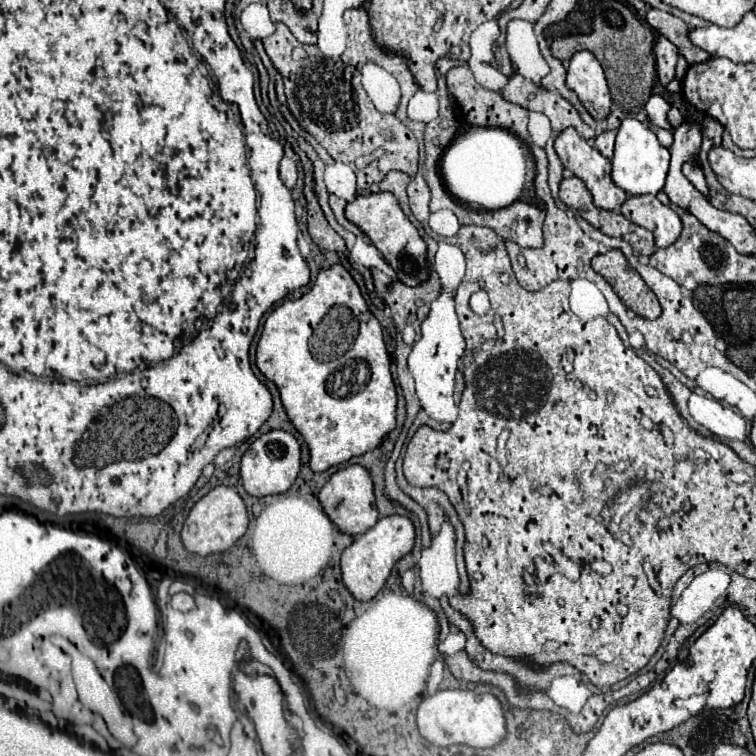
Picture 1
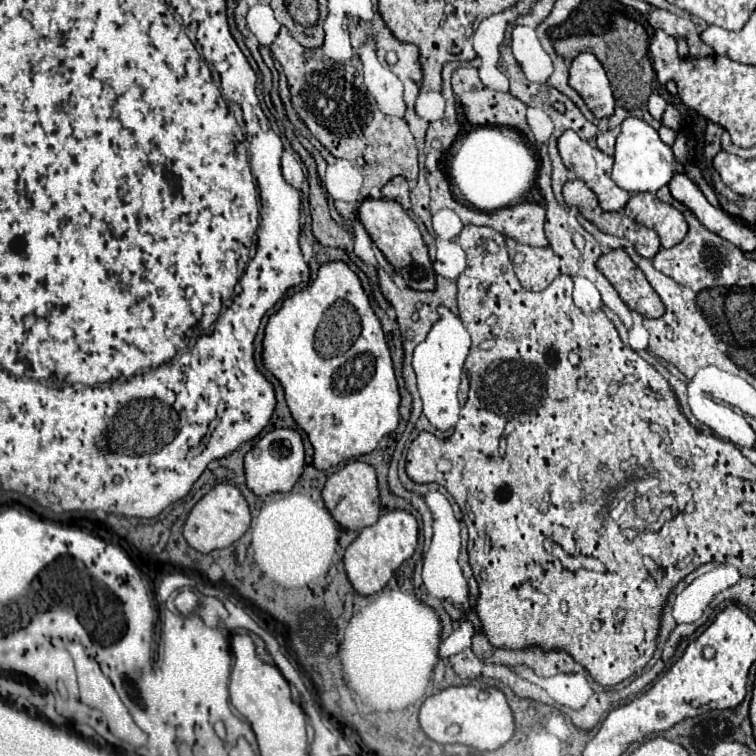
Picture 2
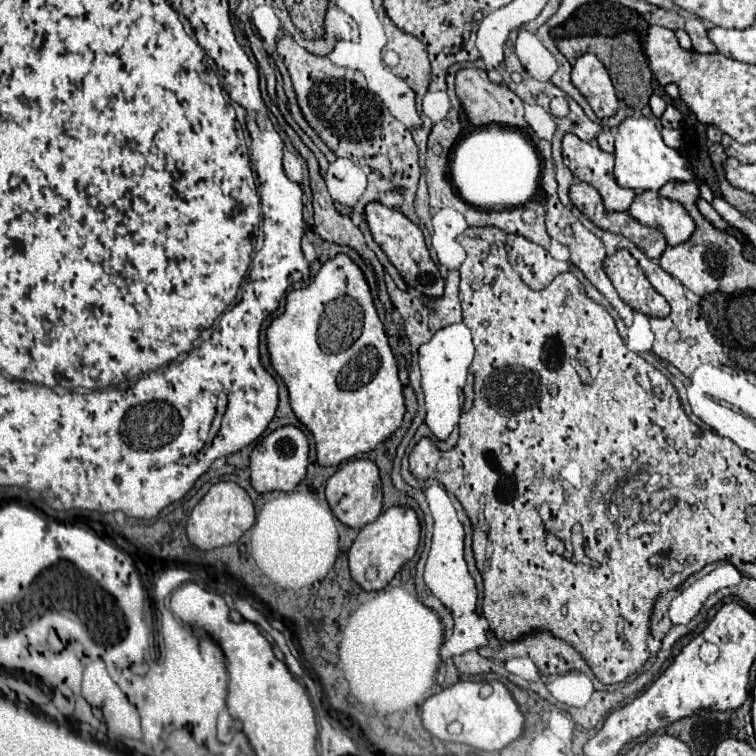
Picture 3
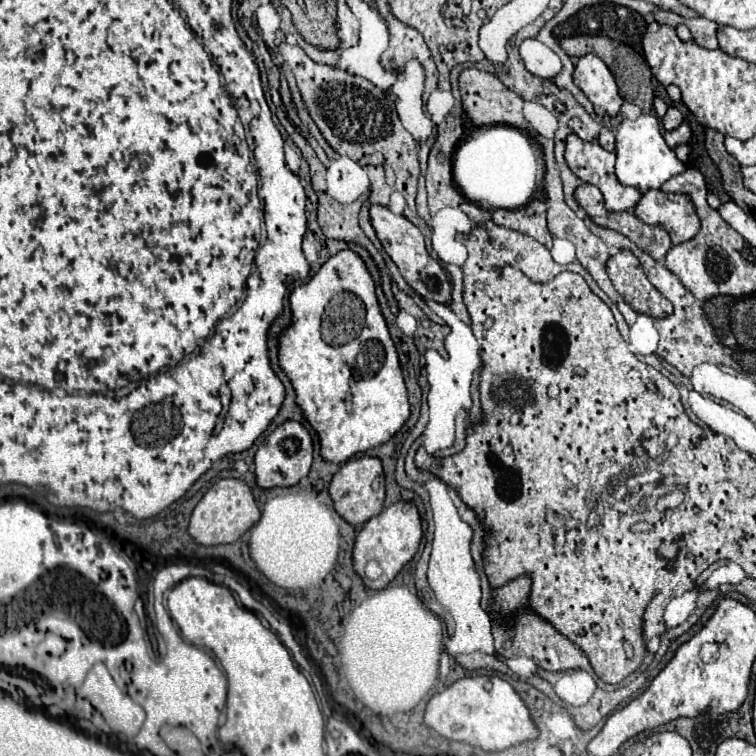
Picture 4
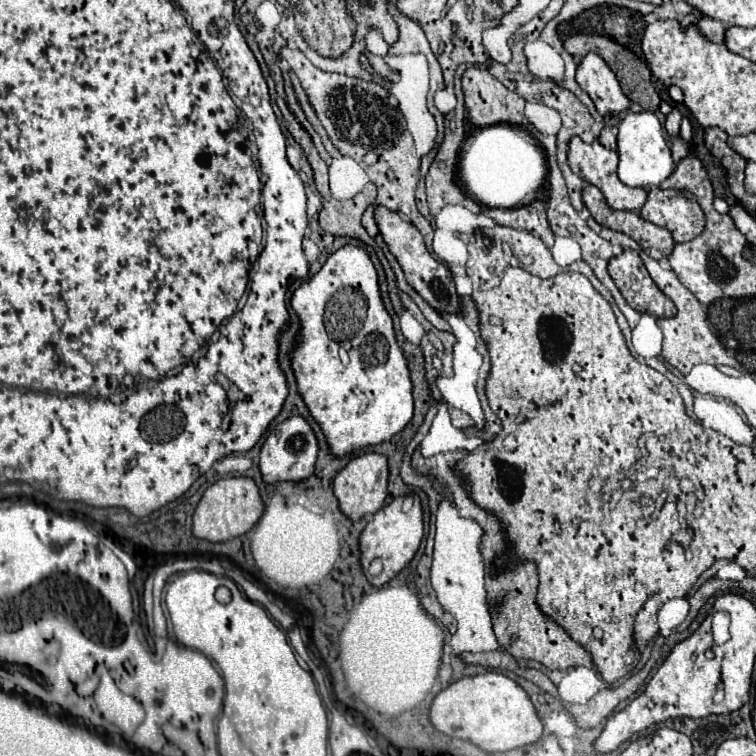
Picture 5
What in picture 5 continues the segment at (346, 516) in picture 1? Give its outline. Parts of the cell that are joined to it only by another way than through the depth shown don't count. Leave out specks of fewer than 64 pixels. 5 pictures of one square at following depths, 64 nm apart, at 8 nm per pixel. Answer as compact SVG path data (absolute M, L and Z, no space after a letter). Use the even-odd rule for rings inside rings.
M364 452L356 458L352 458L334 478L334 494L340 502L340 510L352 518L364 518L368 514L378 512L384 506L386 500L386 488L388 488L388 474L390 474L390 462L388 456L378 452Z

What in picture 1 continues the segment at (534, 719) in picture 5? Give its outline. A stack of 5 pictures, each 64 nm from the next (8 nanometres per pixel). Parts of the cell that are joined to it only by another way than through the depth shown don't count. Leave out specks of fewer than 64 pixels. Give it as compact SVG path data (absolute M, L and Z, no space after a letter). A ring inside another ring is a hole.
M438 690L426 696L416 714L420 734L436 746L466 744L472 748L494 748L508 734L504 708L494 694L478 694L474 690Z

